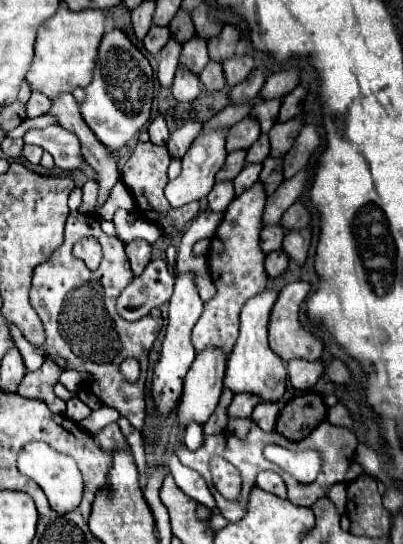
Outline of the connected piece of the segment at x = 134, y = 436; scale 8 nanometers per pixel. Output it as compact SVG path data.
M120 417L120 419L118 419L118 425L120 425L120 431L122 431L122 435L126 437L126 443L128 443L130 451L132 451L132 455L134 455L134 459L136 459L138 471L140 471L140 475L142 475L142 473L144 473L144 467L146 467L142 435L140 435L140 431L132 429L132 425L130 425L130 423L128 423L124 417Z

